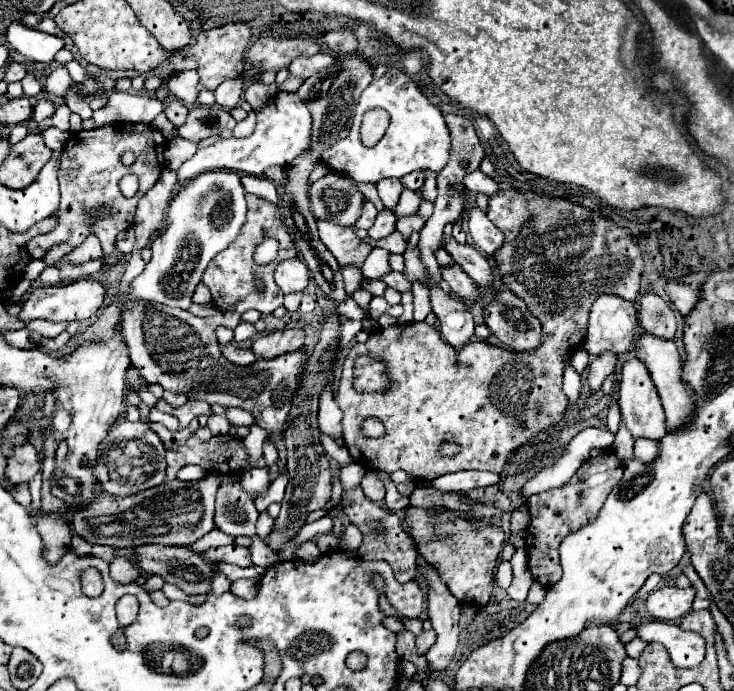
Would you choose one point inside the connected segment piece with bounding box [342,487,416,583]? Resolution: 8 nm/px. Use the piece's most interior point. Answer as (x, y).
(384, 539)

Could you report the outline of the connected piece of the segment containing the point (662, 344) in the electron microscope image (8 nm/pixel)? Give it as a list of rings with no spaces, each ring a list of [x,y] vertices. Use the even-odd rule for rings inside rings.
[[[642,333],[636,339],[634,349],[636,349],[636,357],[646,363],[650,377],[652,377],[656,389],[658,389],[658,395],[660,395],[664,411],[666,411],[666,427],[678,429],[680,425],[684,425],[692,417],[692,393],[688,393],[688,387],[680,381],[682,359],[678,355],[674,341],[672,339],[660,339],[660,337],[650,335],[650,333]]]

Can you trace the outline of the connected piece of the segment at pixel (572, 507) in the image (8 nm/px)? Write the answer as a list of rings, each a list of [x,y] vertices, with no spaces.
[[[606,449],[606,453],[602,451],[596,457],[590,457],[588,461],[584,461],[584,465],[580,465],[580,469],[572,475],[572,479],[566,485],[528,497],[526,507],[532,515],[532,521],[530,521],[530,527],[526,533],[528,569],[542,587],[552,587],[554,583],[560,581],[562,567],[560,567],[558,547],[560,547],[562,539],[568,533],[572,533],[596,519],[608,493],[622,479],[622,471],[624,471],[624,463],[614,455],[612,449]]]

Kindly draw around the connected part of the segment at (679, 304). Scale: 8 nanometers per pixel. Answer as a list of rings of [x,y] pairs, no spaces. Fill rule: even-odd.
[[[668,281],[666,283],[666,293],[670,297],[670,301],[676,305],[676,309],[682,313],[682,315],[688,315],[696,301],[698,301],[698,295],[696,291],[692,291],[688,285],[684,283],[676,283],[676,281]]]

